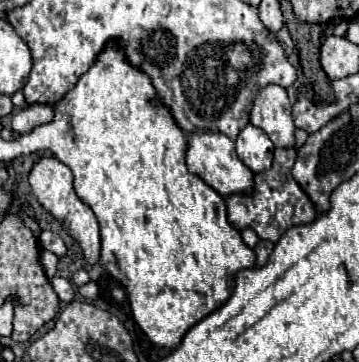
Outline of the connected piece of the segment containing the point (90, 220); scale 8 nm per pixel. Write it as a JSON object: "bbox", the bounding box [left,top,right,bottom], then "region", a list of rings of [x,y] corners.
{"bbox":[30,157,100,265],"region":[[[42,157],[30,171],[30,187],[32,187],[32,193],[36,195],[36,199],[40,201],[40,205],[52,213],[56,217],[56,221],[68,231],[68,235],[78,241],[82,253],[84,253],[84,259],[86,263],[94,265],[100,261],[100,233],[98,233],[98,221],[92,213],[92,209],[88,205],[84,205],[78,195],[74,193],[74,187],[72,187],[72,171],[60,163],[56,157]]]}

